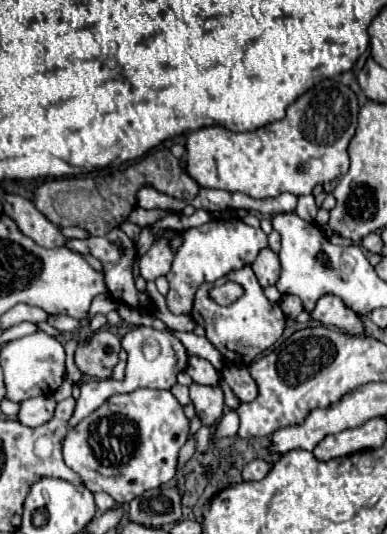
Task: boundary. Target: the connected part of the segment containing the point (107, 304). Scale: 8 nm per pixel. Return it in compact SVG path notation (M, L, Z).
M98 294L98 296L92 300L92 306L90 306L90 318L92 318L94 314L98 314L98 312L108 314L108 312L114 310L114 308L116 308L116 302L114 302L110 296Z

